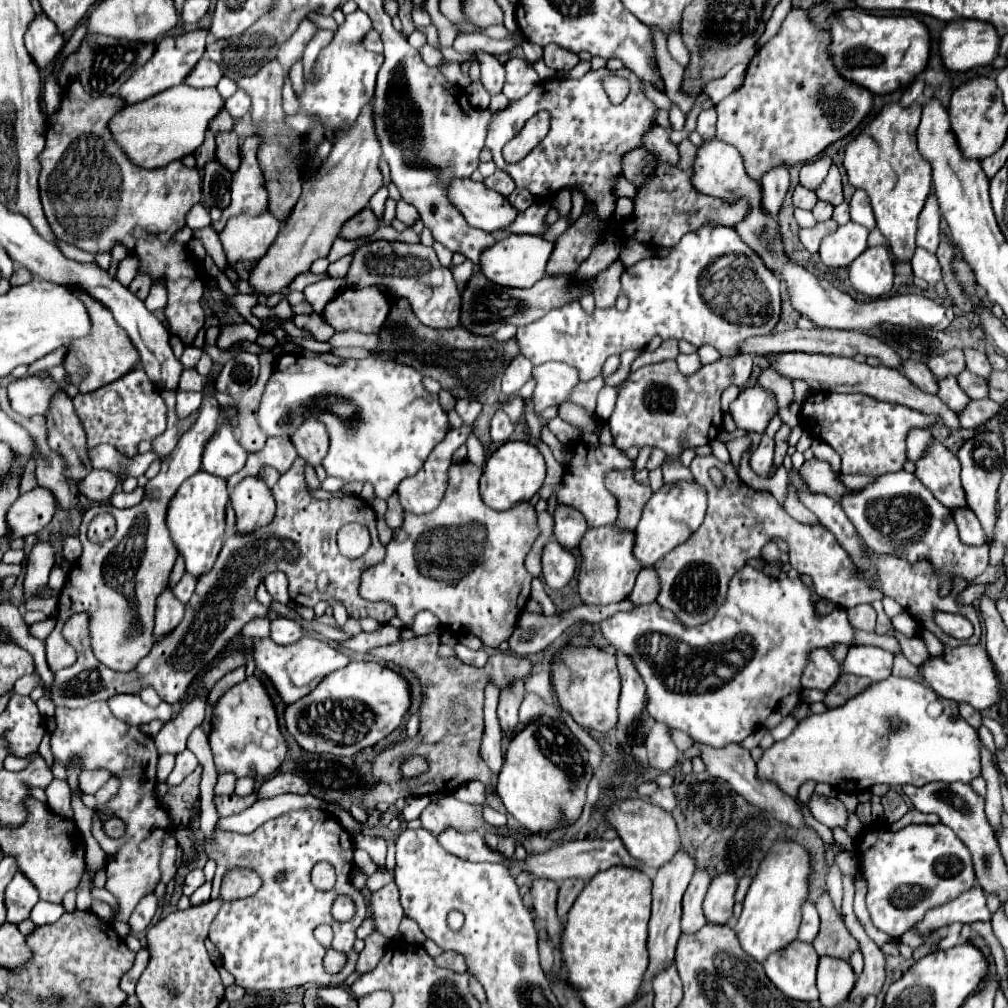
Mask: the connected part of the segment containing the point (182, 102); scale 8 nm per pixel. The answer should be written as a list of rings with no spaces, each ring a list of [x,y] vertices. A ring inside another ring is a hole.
[[[187,85],[171,87],[141,103],[125,105],[109,123],[109,131],[115,135],[119,149],[131,163],[145,169],[165,167],[171,161],[191,155],[205,139],[209,121],[223,109],[223,99],[217,89],[195,89]]]

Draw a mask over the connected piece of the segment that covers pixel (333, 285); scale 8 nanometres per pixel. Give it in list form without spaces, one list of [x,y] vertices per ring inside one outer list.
[[[327,277],[319,283],[313,283],[309,287],[305,287],[305,297],[307,301],[313,305],[315,313],[321,313],[325,303],[331,301],[333,297],[337,297],[341,291],[345,289],[345,279],[333,279],[333,277]]]

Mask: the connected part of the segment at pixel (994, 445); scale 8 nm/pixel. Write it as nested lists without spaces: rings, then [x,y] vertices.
[[[977,431],[975,437],[967,439],[959,453],[957,453],[959,461],[961,461],[961,481],[963,481],[963,489],[967,493],[967,501],[969,507],[973,509],[973,513],[977,515],[977,519],[981,521],[987,539],[991,541],[995,523],[997,523],[997,487],[999,487],[999,479],[1005,471],[1005,447],[1001,437],[995,431]]]

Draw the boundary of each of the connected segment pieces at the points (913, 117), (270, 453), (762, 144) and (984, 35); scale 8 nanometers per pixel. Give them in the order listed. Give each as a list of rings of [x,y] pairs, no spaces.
[[[915,101],[909,107],[899,103],[887,103],[871,119],[861,133],[847,143],[843,167],[847,179],[855,189],[867,191],[879,231],[891,243],[891,251],[897,259],[909,261],[915,253],[915,229],[919,211],[931,191],[931,165],[921,157],[917,149],[917,125],[921,119],[923,103]]]
[[[279,435],[279,437],[269,437],[267,443],[265,443],[265,449],[259,451],[259,453],[251,453],[249,459],[247,459],[247,465],[243,471],[239,471],[237,474],[233,474],[227,479],[227,488],[229,491],[246,476],[257,475],[259,469],[263,465],[271,465],[275,467],[279,473],[285,473],[293,461],[297,459],[297,451],[295,451],[295,445],[291,443],[291,439],[287,435]]]
[[[789,11],[779,33],[763,49],[759,49],[749,63],[743,85],[715,105],[719,115],[717,137],[739,149],[749,177],[761,179],[779,163],[791,167],[799,161],[815,159],[827,145],[849,135],[869,113],[871,105],[873,99],[865,87],[843,79],[833,69],[831,59],[827,57],[827,31],[817,27],[805,11]]]
[[[973,19],[947,21],[941,29],[939,53],[949,71],[967,71],[981,65],[991,65],[997,57],[999,35],[987,23]]]

